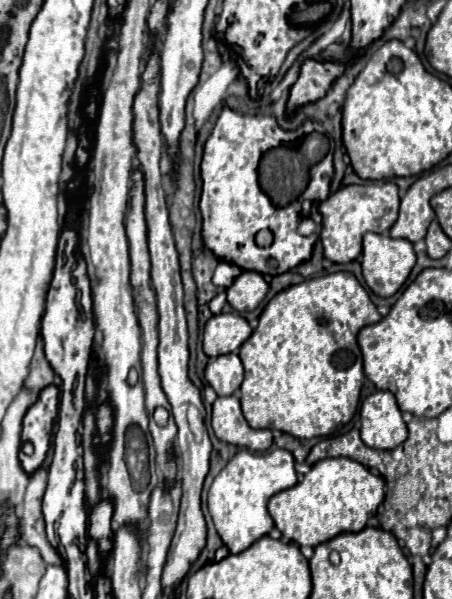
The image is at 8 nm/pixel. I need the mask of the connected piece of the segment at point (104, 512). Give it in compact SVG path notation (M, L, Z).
M100 500L98 506L90 512L90 536L98 540L100 556L108 556L112 548L112 530L110 530L110 518L112 518L112 502Z

